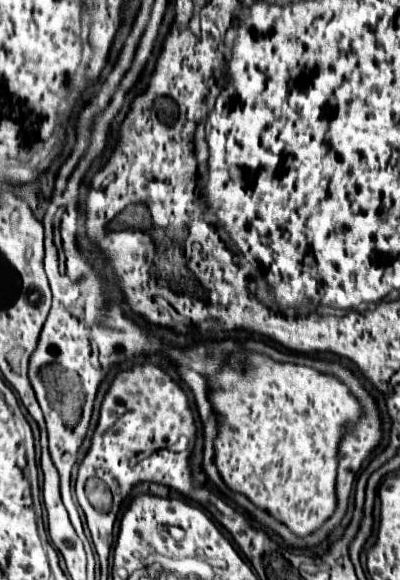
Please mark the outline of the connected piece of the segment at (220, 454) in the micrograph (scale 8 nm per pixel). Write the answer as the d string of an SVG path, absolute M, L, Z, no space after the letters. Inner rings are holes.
M259 354L247 358L233 356L231 364L217 378L209 378L209 384L221 424L215 440L215 462L225 484L245 494L253 504L269 510L295 534L305 536L317 530L335 510L337 444L345 428L353 424L361 412L355 396L333 376L319 374L307 366L279 364Z

